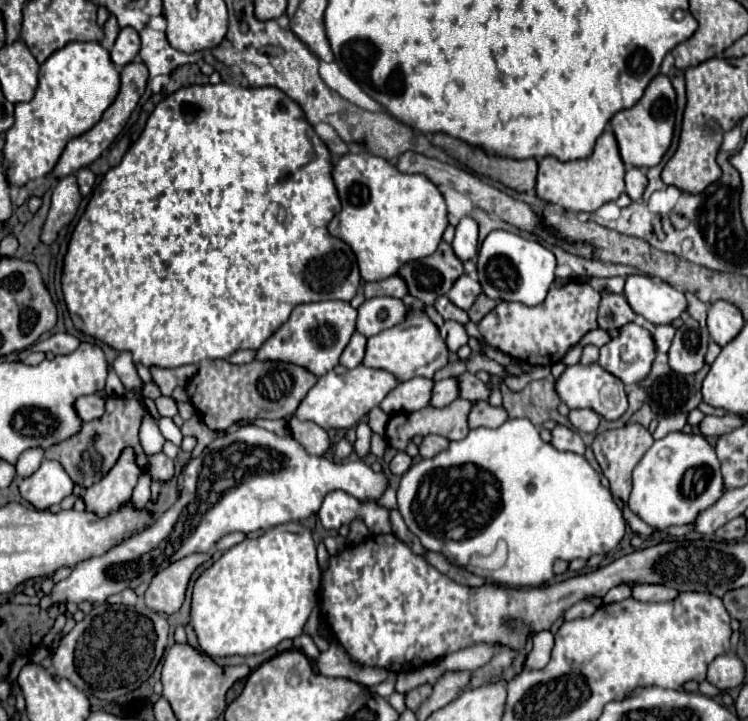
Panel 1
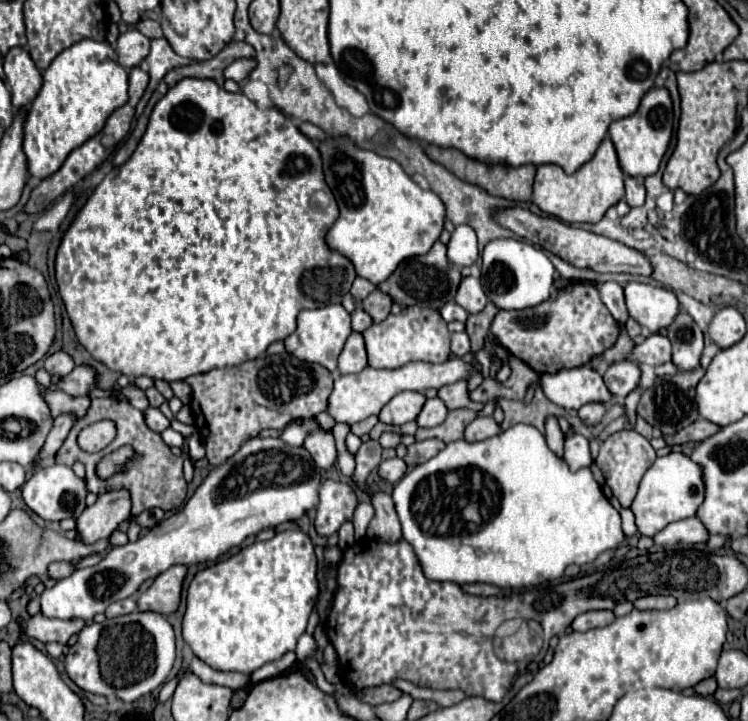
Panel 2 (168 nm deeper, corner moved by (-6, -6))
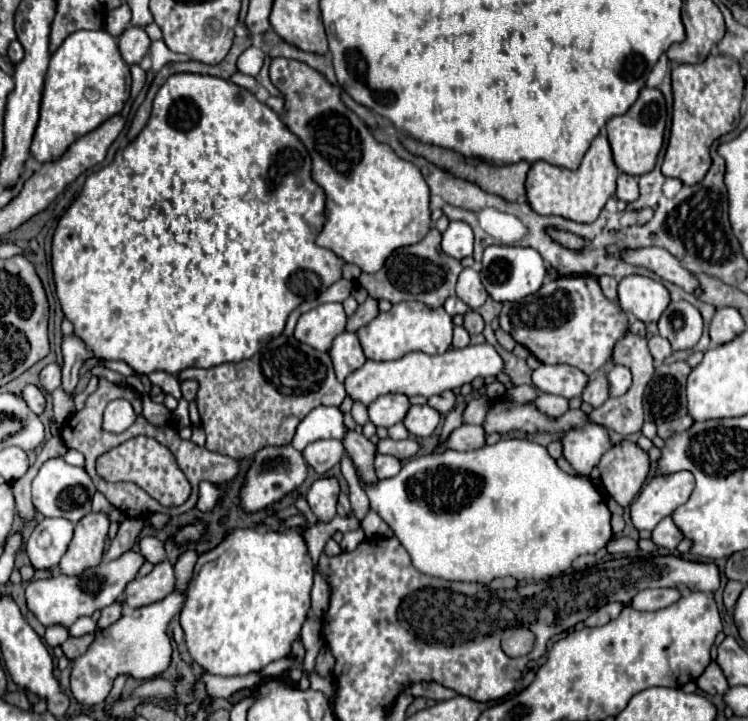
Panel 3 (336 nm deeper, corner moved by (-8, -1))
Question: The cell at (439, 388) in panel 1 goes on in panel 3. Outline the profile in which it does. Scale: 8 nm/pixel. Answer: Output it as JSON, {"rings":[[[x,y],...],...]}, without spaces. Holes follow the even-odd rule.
{"rings":[[[428,404],[412,406],[404,418],[404,426],[408,428],[408,432],[418,438],[430,436],[436,430],[438,422],[440,422],[440,412]]]}

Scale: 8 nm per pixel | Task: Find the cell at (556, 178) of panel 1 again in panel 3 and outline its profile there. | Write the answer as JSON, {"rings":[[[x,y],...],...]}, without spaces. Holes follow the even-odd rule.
{"rings":[[[600,132],[594,138],[578,170],[566,170],[560,166],[552,166],[548,162],[534,162],[526,180],[528,202],[532,210],[538,214],[554,214],[574,222],[590,224],[598,218],[608,198],[616,194],[616,178],[618,178],[618,168],[614,164],[606,132]]]}

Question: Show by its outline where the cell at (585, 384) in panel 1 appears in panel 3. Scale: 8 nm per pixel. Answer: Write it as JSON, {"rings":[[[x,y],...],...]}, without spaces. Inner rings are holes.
{"rings":[[[542,364],[538,370],[532,372],[532,382],[538,390],[564,396],[564,398],[576,398],[582,396],[590,376],[584,374],[582,370],[568,366],[568,364]]]}

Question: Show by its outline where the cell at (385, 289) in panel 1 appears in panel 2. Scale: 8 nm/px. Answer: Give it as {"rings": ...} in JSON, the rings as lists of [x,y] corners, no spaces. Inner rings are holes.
{"rings":[[[372,291],[364,301],[362,301],[362,309],[372,317],[372,323],[380,323],[388,317],[392,307],[392,299],[380,291]]]}

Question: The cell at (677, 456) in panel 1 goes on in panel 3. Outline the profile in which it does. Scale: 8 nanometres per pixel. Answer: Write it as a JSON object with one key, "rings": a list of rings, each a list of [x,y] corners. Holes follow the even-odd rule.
{"rings":[[[688,470],[652,476],[630,506],[632,524],[638,530],[654,530],[662,518],[672,516],[678,506],[688,502],[692,490],[694,476]]]}

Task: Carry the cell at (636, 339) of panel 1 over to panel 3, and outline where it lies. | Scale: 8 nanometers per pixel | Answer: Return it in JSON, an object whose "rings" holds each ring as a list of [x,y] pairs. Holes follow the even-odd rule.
{"rings":[[[614,366],[610,370],[608,376],[608,384],[610,384],[610,396],[622,396],[628,392],[630,384],[632,384],[632,374],[626,366]]]}

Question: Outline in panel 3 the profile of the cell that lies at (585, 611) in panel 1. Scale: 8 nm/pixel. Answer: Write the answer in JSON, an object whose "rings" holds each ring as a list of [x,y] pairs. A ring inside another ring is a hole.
{"rings":[[[620,602],[606,604],[606,606],[602,606],[600,610],[596,610],[596,614],[590,614],[590,616],[584,620],[584,624],[586,624],[586,626],[604,626],[604,624],[608,624],[610,620],[614,620],[614,618],[620,614],[620,610],[622,610],[622,604],[620,604]]]}

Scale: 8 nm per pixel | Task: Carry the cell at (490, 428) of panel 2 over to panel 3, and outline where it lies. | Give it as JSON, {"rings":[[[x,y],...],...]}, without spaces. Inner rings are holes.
{"rings":[[[462,424],[460,428],[456,428],[446,444],[440,444],[436,448],[436,452],[446,450],[446,448],[454,448],[454,450],[476,450],[480,446],[486,444],[486,434],[484,434],[484,426],[472,426],[472,424]]]}

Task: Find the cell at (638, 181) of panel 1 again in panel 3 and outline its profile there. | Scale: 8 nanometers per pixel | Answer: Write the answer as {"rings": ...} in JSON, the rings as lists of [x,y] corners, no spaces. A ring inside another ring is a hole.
{"rings":[[[620,172],[618,176],[618,190],[616,190],[616,198],[624,200],[624,202],[634,202],[640,196],[640,188],[638,188],[638,178]]]}

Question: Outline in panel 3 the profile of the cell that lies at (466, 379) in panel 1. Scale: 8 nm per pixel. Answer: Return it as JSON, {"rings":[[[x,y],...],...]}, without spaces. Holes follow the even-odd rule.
{"rings":[[[446,390],[446,392],[438,394],[438,396],[430,396],[428,398],[428,406],[436,408],[444,416],[446,416],[446,412],[450,412],[454,408],[454,404],[456,404],[456,396],[454,396],[452,390]]]}

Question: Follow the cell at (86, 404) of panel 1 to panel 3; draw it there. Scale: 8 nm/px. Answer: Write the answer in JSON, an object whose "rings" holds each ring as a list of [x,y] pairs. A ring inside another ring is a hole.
{"rings":[[[28,384],[28,386],[22,390],[22,396],[24,396],[24,400],[28,402],[30,410],[34,410],[36,414],[42,414],[42,412],[46,410],[46,392],[44,392],[40,386]]]}

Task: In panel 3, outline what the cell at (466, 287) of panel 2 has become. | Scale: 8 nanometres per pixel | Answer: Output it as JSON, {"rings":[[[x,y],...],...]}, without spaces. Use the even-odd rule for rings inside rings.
{"rings":[[[464,268],[460,272],[460,278],[458,278],[458,284],[456,284],[456,296],[466,302],[472,310],[480,308],[486,298],[488,298],[488,292],[484,290],[482,282],[480,282],[480,276],[476,270],[472,268]]]}

